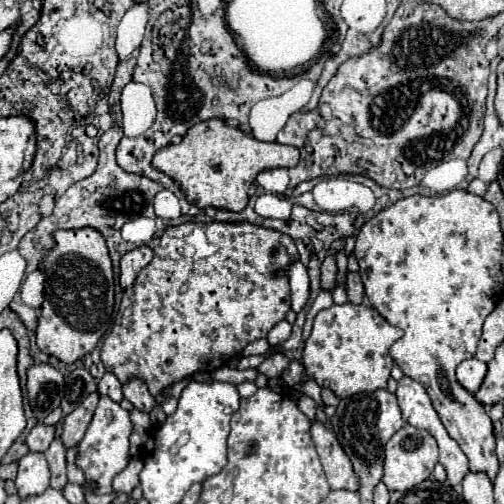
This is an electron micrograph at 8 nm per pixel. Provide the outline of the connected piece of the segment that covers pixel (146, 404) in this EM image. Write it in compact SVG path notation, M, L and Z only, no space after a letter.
M133 376L131 380L127 380L123 384L123 394L135 408L139 408L143 412L151 412L151 408L155 406L155 398L149 394L145 380L141 380L141 378Z

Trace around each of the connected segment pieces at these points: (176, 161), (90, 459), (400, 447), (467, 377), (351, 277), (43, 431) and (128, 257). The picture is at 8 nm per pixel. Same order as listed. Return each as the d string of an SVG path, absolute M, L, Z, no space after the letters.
M207 120L207 122L199 122L199 124L191 126L179 144L169 144L169 146L157 150L151 160L151 166L157 168L159 172L167 174L169 178L173 178L191 204L195 204L199 208L213 206L213 208L239 212L247 206L249 188L255 184L255 178L261 170L293 168L297 162L299 162L299 150L293 146L285 146L279 142L259 142L251 134L245 134L239 128L227 126L223 120Z
M101 396L97 410L93 414L93 420L79 442L79 454L77 454L77 464L85 470L85 490L91 490L91 484L97 482L97 492L99 494L109 494L111 480L115 474L119 474L127 462L129 462L129 434L133 430L133 424L129 420L129 412L123 410L117 402L113 402L109 396Z
M403 424L401 430L397 430L385 446L383 484L389 488L389 492L411 490L413 486L421 484L423 480L427 480L431 476L435 464L437 464L437 442L435 442L435 438L425 430L419 430L411 424Z
M477 358L463 360L457 366L457 380L469 392L477 392L479 390L485 374L487 374L487 364L481 362L481 360L477 360Z
M347 272L347 296L351 304L365 304L364 286L359 272Z
M37 424L29 436L27 436L27 446L29 446L29 452L45 452L49 448L53 440L53 426L45 426L45 424Z
M139 246L121 256L121 286L131 288L141 268L153 260L153 250L149 246Z

